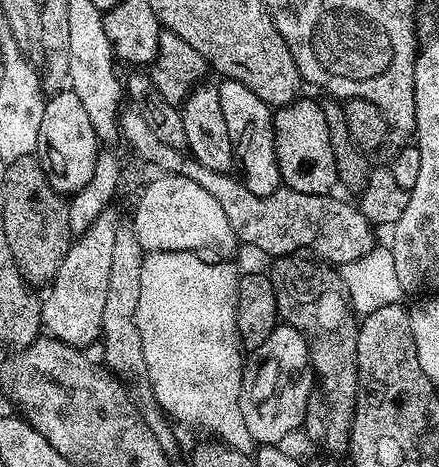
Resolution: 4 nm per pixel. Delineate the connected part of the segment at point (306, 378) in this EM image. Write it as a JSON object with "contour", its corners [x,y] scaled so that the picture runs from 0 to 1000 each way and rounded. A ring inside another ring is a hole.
{"contour":[[[629,696],[622,717],[569,758],[554,792],[549,897],[567,914],[574,946],[636,953],[663,925],[688,921],[690,899],[722,833],[722,801],[697,722],[665,696]]]}

